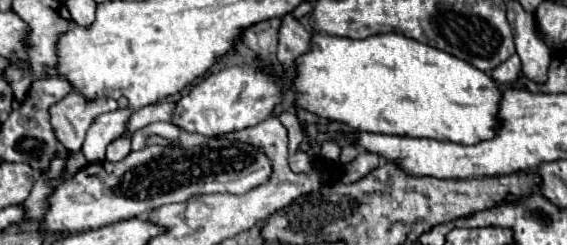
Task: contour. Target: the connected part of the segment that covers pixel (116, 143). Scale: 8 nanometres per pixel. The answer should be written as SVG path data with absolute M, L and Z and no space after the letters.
M118 137L106 147L106 161L120 161L130 153L130 139Z

